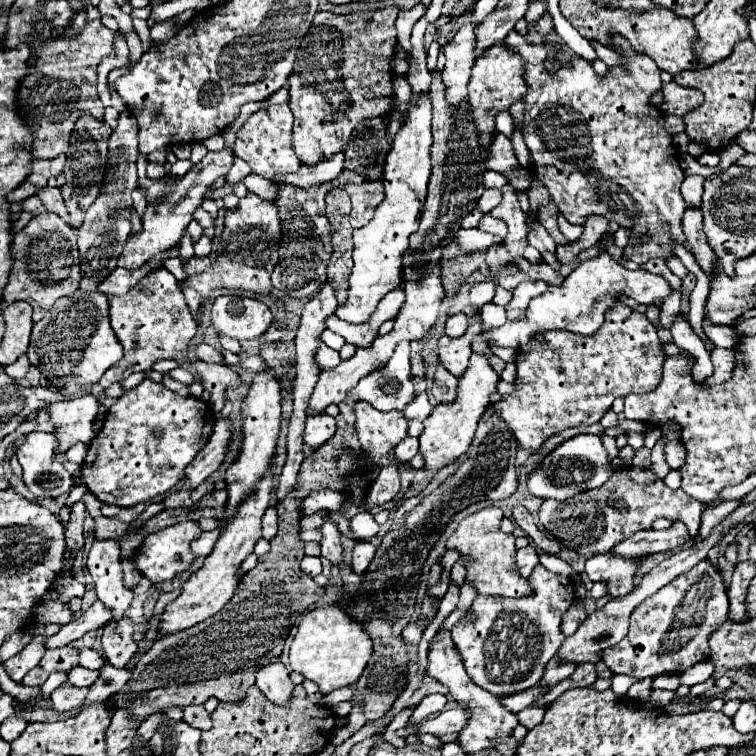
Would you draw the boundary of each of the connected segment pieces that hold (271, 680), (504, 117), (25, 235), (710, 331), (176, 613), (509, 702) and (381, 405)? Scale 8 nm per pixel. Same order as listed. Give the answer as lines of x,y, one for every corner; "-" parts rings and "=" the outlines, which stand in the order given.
280,661
268,663
256,669
256,687
266,695
266,699
272,699
272,703
284,705
294,689
288,675
288,669
=
508,111
499,112
495,119
496,130
503,133
508,138
512,136
514,131
514,123
=
54,213
32,217
26,227
14,235
12,261
14,265
4,287
4,301
28,301
34,307
34,321
40,321
56,303
56,299
72,295
78,289
80,259
76,247
76,231
72,231
68,223
=
708,317
702,319
702,329
708,335
708,339
718,347
732,349
738,341
738,333
732,327
716,327
716,323
712,323
=
272,469
260,479
260,483
256,485
256,489
250,493
250,497
246,497
246,501
240,505
240,509
236,511
236,515
230,519
228,527
222,531
222,537
218,539
214,551
204,559
204,565
190,575
190,579
182,585
182,593
178,595
178,599
174,599
172,603
166,605
164,613
162,613
162,623
160,623
160,635
168,635
168,633
176,633
180,629
188,629
208,617
212,617
214,613
218,613
234,595
234,589
238,585
238,567
244,561
244,557
248,553
252,553
254,543
262,537
260,533
260,519
270,503
270,491
272,491
=
536,685
536,687
530,687
530,689
522,691
522,693
514,693
514,695
504,697
504,699
502,699
502,705
504,705
508,711
518,713
518,711
530,707
530,705
536,701
536,697
538,697
538,695
544,695
546,691
548,691
546,687
538,687
538,685
=
402,341
400,347
396,347
394,355
386,361
386,365
368,373
364,379
360,379
360,383
356,383
352,391
348,391
348,397
366,401
374,409
380,409
380,411
404,409
404,405
414,399
414,387
410,383
410,343

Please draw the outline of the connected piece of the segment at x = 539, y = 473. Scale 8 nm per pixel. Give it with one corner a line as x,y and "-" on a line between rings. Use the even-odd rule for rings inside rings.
576,435
572,439
566,439
564,443
560,443
554,451
550,451
542,463
538,465
538,469
534,469
528,479
526,479
526,487
534,497
540,499
556,499
556,501
564,501
570,499
582,491
588,489
596,489
602,483
608,481
608,477
612,475
612,469
608,465
606,459
606,449
602,447
600,437
596,435

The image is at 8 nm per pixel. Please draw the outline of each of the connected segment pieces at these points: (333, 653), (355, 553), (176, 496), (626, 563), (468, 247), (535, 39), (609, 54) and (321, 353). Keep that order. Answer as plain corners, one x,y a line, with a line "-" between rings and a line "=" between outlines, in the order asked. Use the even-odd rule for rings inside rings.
326,605
312,609
302,617
290,647
290,667
292,671
302,673
304,679
314,681
322,695
328,695
334,689
356,683
370,655
372,641
364,629
350,615
346,615
340,605
=
366,540
356,542
351,554
352,571
354,571
354,573
364,573
366,567
368,567
368,563
372,561
376,549
372,543
=
180,489
180,491
174,491
174,493
166,495
162,499
162,505
164,505
164,509
180,509
180,507
186,507
188,509
194,503
190,501
190,493
186,489
=
594,555
586,561
584,573
590,581
606,581
608,595
618,597
626,595
632,589
632,575
636,573
634,559
610,557
610,555
=
460,229
454,235
454,243
458,249
470,253
470,251
484,251
494,244
502,244
503,239
484,233
480,229
=
542,15
540,21
536,25
528,27
528,43
546,43
546,35
552,31
552,17
550,15
=
592,43
592,47
594,47
594,51
598,53
598,57
600,57
600,59
602,59
602,61
604,61
608,67
610,67
610,65
614,65
614,63
616,63
616,65
620,63
618,55
616,55
614,51
610,51
608,47
604,47
602,43
=
320,341
314,359
316,359
316,365
318,365
320,369
332,369
332,367
338,365
338,351
326,347
326,345

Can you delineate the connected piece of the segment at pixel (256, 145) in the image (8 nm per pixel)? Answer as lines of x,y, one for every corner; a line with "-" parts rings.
288,103
272,105
268,109
250,115
236,135
234,155
244,159
256,175
270,181
274,181
274,177
282,173
296,173
302,163
292,151
292,111

